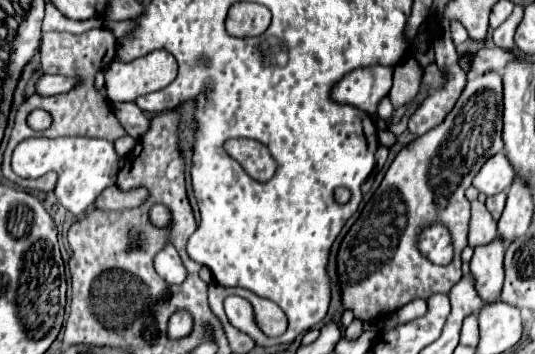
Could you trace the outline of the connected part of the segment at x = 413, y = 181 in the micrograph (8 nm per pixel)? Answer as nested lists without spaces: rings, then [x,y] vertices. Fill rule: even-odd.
[[[488,72],[478,78],[470,78],[462,98],[458,98],[454,110],[446,116],[446,120],[434,130],[418,136],[406,148],[398,152],[394,162],[390,164],[382,184],[374,192],[366,210],[360,212],[354,226],[342,238],[336,266],[338,266],[338,282],[344,310],[352,310],[354,318],[362,322],[372,322],[382,316],[388,316],[400,310],[404,304],[416,298],[430,298],[436,292],[448,292],[462,278],[462,262],[460,254],[466,248],[468,236],[468,220],[470,220],[470,202],[464,198],[466,188],[472,178],[478,174],[482,164],[502,150],[502,76],[498,72]],[[426,222],[440,222],[448,228],[454,246],[454,258],[446,266],[438,266],[430,262],[418,250],[420,232],[426,228]]]

